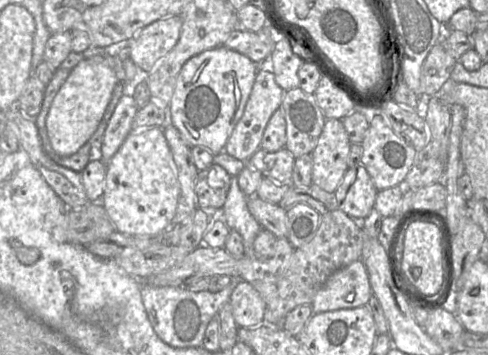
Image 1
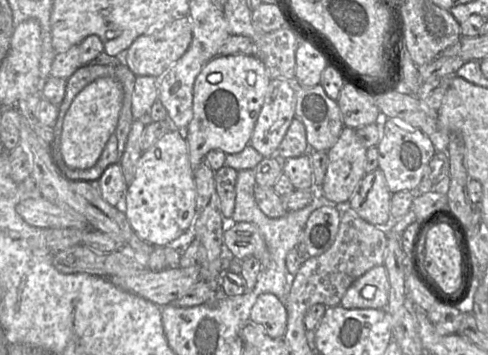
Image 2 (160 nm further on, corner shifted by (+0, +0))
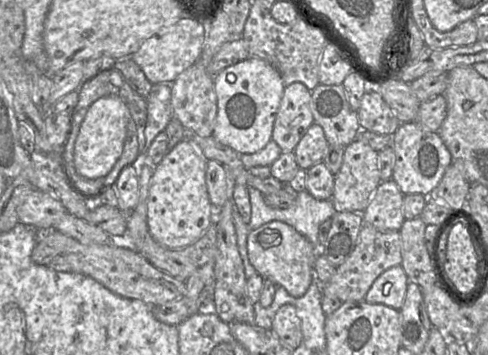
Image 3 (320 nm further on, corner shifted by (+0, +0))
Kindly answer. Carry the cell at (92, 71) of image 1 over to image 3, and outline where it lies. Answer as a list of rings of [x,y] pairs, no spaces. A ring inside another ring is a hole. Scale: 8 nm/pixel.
[[[118,96],[101,97],[93,102],[80,126],[74,143],[72,166],[84,184],[106,176],[120,158],[127,133],[130,113],[125,102]]]

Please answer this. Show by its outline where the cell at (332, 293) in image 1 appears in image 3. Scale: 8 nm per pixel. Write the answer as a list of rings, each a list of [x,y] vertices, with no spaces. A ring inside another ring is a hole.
[[[393,266],[373,282],[362,300],[400,310],[405,301],[408,283],[409,278],[402,266]]]

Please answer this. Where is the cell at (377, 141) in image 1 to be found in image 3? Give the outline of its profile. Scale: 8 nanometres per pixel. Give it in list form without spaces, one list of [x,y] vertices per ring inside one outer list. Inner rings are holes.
[[[416,122],[401,123],[393,134],[395,163],[392,180],[404,195],[429,196],[438,186],[453,159],[438,132],[424,129]]]

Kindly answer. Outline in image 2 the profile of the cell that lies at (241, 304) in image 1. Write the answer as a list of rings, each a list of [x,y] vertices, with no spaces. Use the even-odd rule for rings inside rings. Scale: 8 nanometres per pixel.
[[[271,293],[260,294],[251,309],[250,323],[260,327],[272,338],[283,338],[287,327],[284,303]]]

